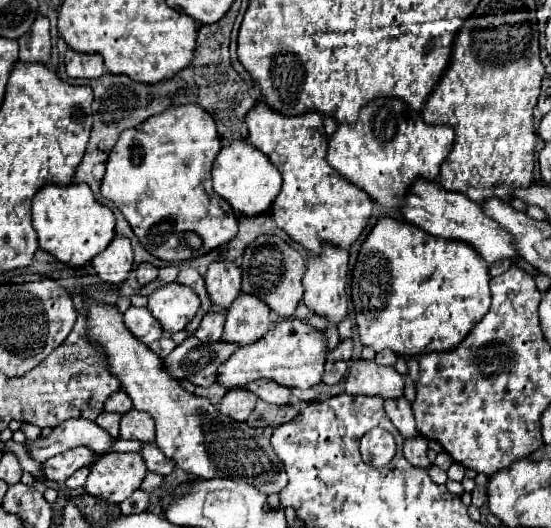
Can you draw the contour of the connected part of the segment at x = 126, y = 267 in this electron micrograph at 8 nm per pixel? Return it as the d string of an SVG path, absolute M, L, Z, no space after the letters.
M116 236L114 242L102 254L94 256L92 268L102 282L110 286L118 286L128 280L132 264L134 264L134 254L132 254L130 240Z

